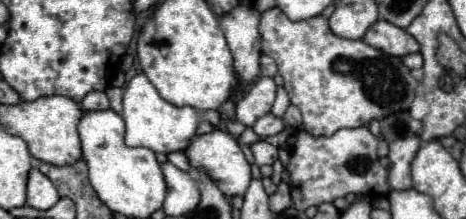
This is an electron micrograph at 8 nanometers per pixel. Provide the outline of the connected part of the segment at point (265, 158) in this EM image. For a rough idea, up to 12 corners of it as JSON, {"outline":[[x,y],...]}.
{"outline":[[268,142],[250,146],[258,166],[274,164],[278,148]]}

